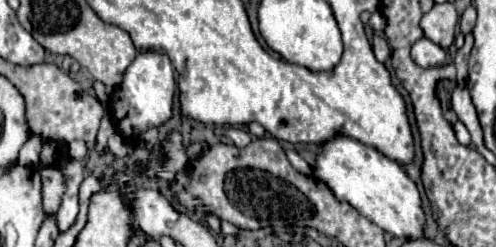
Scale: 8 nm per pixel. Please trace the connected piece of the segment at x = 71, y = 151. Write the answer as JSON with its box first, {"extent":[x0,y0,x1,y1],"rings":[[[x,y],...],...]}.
{"extent":[64,141,86,159],"rings":[[[72,141],[64,149],[66,149],[66,155],[70,155],[72,159],[84,159],[86,155],[86,145],[82,141]]]}

